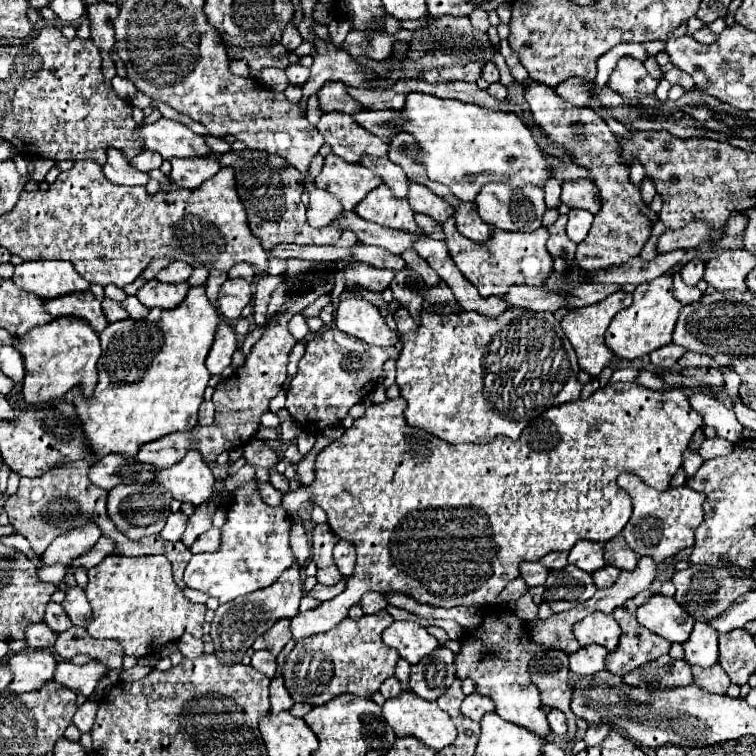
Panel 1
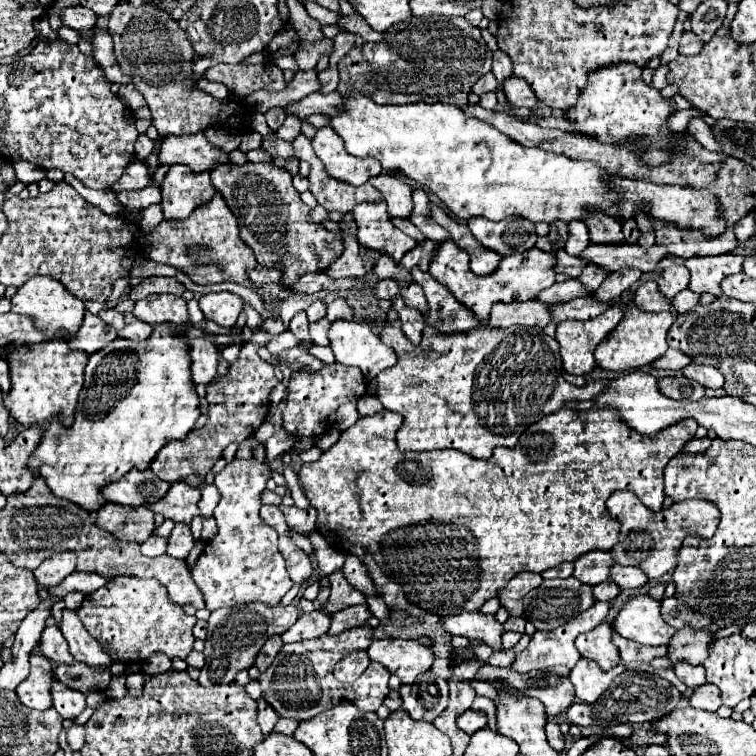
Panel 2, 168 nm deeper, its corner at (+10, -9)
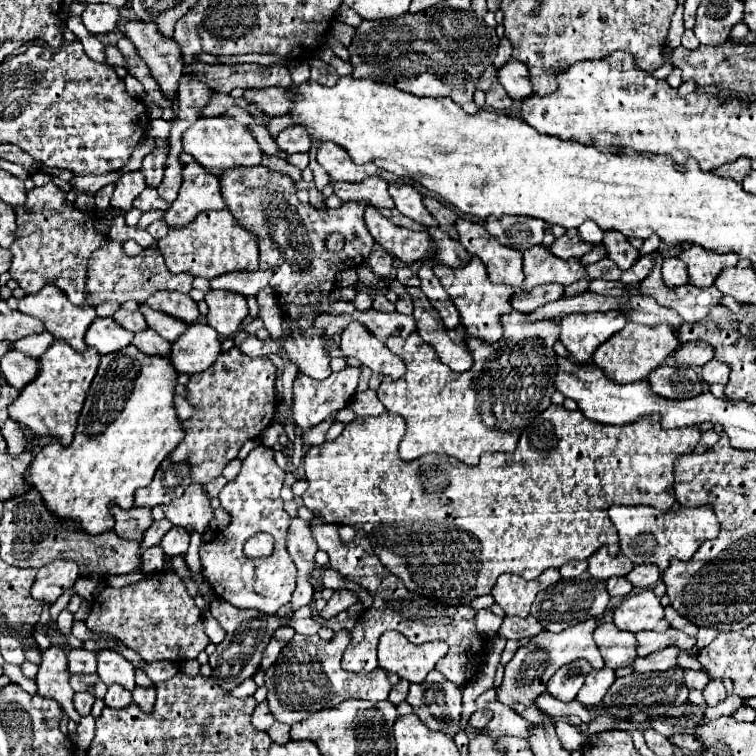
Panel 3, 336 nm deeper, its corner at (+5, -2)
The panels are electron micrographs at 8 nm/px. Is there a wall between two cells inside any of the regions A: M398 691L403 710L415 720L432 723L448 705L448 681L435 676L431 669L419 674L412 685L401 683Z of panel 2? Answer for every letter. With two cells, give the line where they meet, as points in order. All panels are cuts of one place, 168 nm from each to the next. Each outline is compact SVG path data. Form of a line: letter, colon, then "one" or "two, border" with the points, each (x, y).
A: one

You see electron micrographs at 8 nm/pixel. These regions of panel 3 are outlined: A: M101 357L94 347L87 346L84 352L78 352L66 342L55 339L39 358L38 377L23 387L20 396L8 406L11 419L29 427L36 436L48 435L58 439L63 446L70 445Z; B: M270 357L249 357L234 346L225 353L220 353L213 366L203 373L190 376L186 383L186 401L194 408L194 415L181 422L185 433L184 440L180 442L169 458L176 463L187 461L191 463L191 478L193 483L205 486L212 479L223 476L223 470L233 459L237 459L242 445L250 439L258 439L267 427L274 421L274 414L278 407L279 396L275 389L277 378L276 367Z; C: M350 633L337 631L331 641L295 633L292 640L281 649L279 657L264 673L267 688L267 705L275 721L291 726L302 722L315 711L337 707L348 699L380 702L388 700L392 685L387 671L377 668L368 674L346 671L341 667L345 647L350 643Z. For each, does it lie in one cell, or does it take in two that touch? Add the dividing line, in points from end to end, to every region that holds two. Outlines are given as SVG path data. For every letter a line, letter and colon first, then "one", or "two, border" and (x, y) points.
A: one
B: one
C: one

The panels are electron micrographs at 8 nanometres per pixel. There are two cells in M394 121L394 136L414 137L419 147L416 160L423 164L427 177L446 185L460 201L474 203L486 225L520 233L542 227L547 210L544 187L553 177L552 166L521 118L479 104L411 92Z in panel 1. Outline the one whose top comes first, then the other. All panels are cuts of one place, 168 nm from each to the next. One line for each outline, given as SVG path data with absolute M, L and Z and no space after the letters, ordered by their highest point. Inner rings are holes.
M408 93L399 117L394 120L393 135L413 136L419 147L416 160L426 169L431 181L446 185L460 201L474 203L484 185L508 184L510 189L522 189L526 186L544 190L545 184L552 179L553 172L545 151L537 145L530 126L513 113L499 112L487 107L464 103L457 99L443 99L427 93Z
M508 184L484 185L474 204L480 220L494 229L500 229L500 232L532 233L542 227L544 213L547 210L544 190L532 186L510 189Z

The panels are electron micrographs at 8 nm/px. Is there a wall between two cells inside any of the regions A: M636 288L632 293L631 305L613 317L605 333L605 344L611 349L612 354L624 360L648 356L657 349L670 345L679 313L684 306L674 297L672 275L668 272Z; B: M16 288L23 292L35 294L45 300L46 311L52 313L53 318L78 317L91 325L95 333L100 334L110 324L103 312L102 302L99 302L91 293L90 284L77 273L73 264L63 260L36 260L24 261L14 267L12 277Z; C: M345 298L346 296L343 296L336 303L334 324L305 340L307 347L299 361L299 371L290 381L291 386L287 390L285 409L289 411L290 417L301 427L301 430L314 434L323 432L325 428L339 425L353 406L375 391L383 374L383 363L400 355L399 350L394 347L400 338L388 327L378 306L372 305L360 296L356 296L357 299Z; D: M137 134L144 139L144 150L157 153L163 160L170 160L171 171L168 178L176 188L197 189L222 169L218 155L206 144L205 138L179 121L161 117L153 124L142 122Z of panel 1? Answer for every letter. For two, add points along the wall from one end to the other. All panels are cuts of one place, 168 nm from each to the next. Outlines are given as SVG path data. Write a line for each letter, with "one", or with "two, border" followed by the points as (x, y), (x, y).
A: one
B: two, border (90, 290), (71, 292), (68, 295), (45, 301)
C: two, border (332, 325), (365, 343), (381, 345), (383, 347), (393, 346)
D: two, border (216, 155), (174, 157), (170, 160)

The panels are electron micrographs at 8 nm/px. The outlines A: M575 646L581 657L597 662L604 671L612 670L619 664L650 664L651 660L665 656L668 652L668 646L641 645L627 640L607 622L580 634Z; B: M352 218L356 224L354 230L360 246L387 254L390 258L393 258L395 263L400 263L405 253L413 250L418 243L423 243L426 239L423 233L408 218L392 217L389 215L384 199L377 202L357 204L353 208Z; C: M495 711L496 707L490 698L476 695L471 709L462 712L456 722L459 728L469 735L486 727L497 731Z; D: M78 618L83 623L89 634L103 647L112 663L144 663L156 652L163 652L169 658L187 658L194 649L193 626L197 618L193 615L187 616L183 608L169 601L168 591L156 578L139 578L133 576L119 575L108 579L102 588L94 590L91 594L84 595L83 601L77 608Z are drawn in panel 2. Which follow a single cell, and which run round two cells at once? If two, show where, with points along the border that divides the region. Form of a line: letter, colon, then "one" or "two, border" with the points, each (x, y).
A: two, border (613, 626), (611, 628), (611, 642), (616, 647), (620, 663)
B: two, border (392, 217), (392, 223), (412, 237), (417, 243)
C: two, border (471, 709), (481, 710), (487, 716), (488, 726)
D: one

